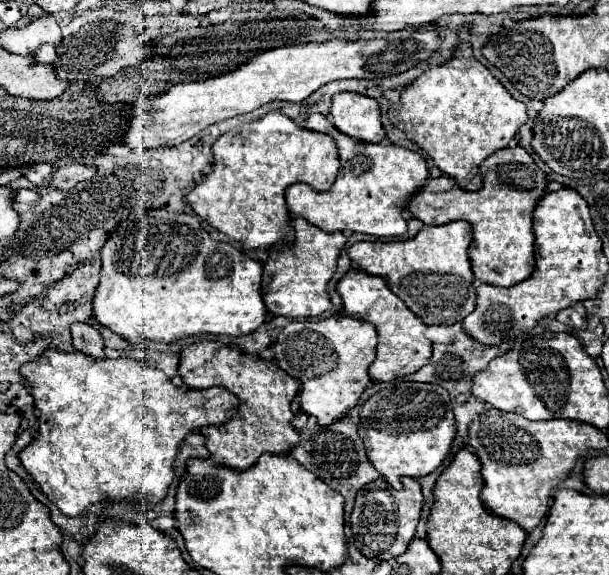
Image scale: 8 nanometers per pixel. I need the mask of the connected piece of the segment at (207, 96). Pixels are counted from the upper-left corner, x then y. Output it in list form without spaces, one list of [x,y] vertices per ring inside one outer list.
[[[423,28],[423,30],[399,30],[399,32],[385,34],[383,38],[375,38],[375,40],[357,40],[357,42],[325,40],[325,42],[299,42],[299,44],[283,44],[277,48],[269,48],[251,56],[239,68],[231,70],[231,74],[221,74],[215,78],[199,80],[199,82],[181,82],[177,86],[169,86],[167,90],[163,90],[163,98],[145,98],[141,94],[135,102],[129,102],[133,106],[133,112],[131,112],[131,120],[127,122],[127,130],[121,136],[121,146],[127,146],[135,152],[145,152],[149,148],[159,148],[159,146],[177,146],[215,122],[251,112],[271,100],[301,102],[309,94],[319,90],[323,84],[333,82],[333,80],[341,80],[341,78],[377,80],[377,78],[401,74],[417,66],[419,62],[425,62],[439,48],[439,44],[441,44],[439,34],[435,30]]]

